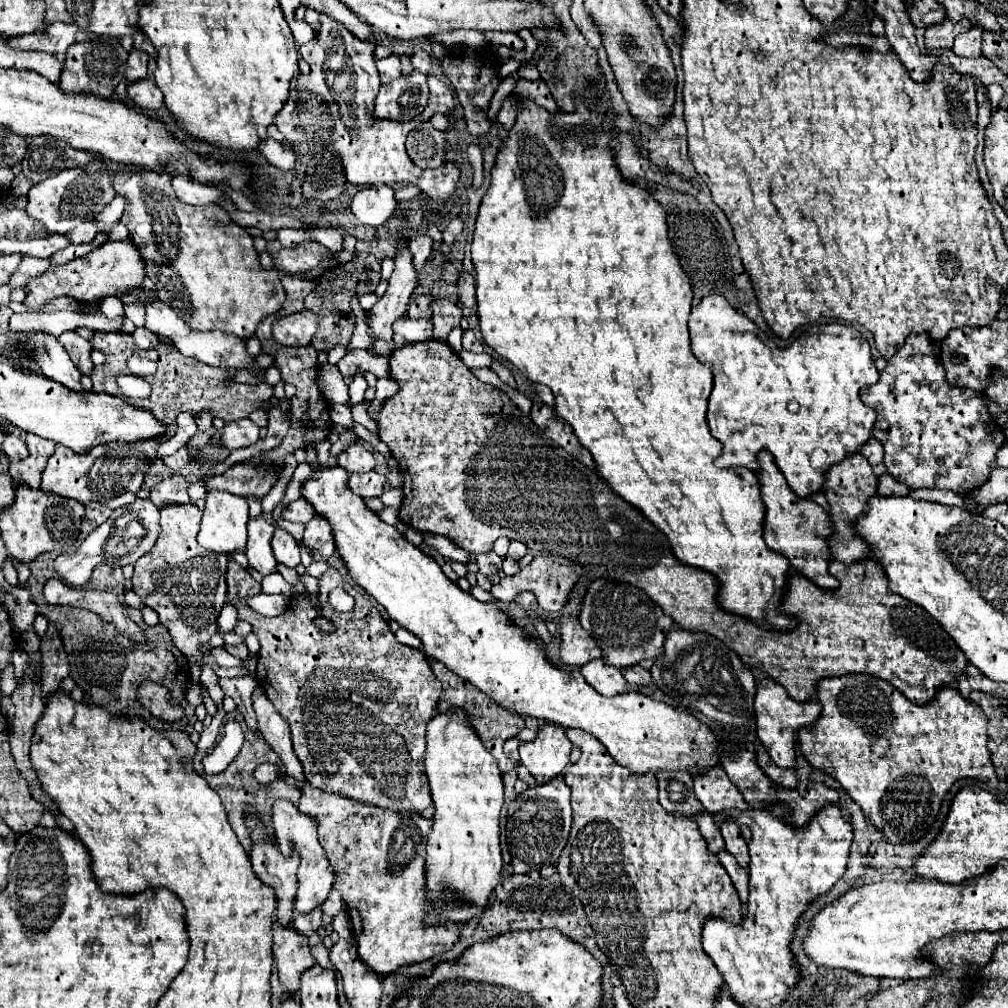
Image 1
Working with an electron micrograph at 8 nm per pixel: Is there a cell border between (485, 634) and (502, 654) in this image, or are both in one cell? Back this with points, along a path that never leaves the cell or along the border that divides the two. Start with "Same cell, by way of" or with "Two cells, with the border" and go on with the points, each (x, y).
Same cell, by way of (491, 644)

